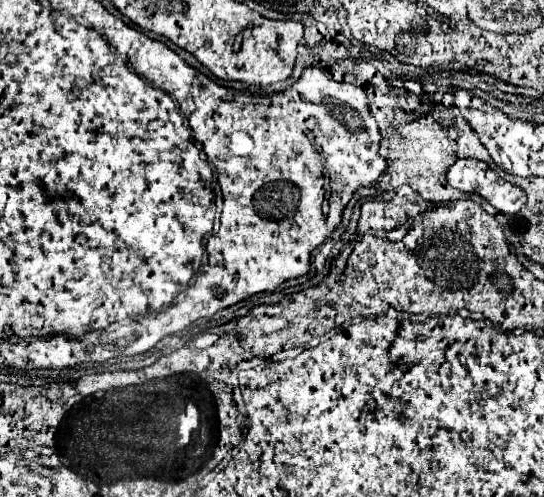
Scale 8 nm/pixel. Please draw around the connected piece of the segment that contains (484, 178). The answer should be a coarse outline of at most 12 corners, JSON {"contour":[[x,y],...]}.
{"contour":[[464,158],[446,174],[448,184],[478,192],[504,214],[526,204],[520,186],[486,162]]}

